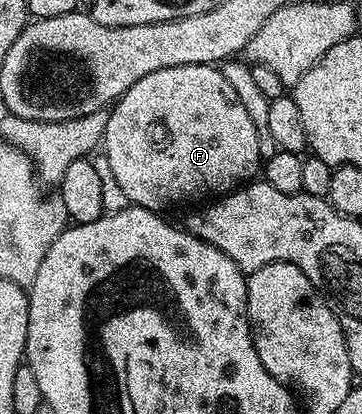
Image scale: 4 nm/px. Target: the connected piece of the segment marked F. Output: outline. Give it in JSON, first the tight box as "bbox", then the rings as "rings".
{"bbox":[100,64,264,212],"rings":[[[188,64],[176,68],[160,68],[140,80],[136,80],[136,84],[132,84],[132,88],[128,88],[128,92],[124,92],[107,113],[106,131],[100,146],[104,151],[104,157],[108,160],[108,168],[112,168],[112,176],[116,176],[116,181],[120,183],[120,189],[124,191],[127,203],[132,206],[143,206],[145,210],[155,212],[166,212],[169,206],[178,206],[181,202],[199,201],[198,203],[201,203],[203,201],[201,198],[205,194],[225,196],[230,191],[238,189],[239,186],[249,183],[257,175],[254,174],[257,170],[259,173],[264,162],[264,159],[260,156],[260,140],[256,136],[256,124],[252,124],[252,116],[248,116],[244,104],[240,104],[240,96],[236,96],[232,84],[228,84],[228,80],[224,80],[221,69],[214,64],[204,66]]]}

